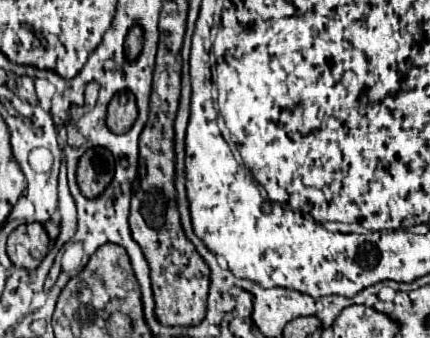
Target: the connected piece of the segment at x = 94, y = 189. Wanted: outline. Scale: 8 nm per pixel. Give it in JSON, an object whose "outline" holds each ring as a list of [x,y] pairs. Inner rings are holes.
{"outline":[[[92,148],[78,162],[78,186],[86,198],[98,198],[114,178],[114,156],[106,148]]]}

